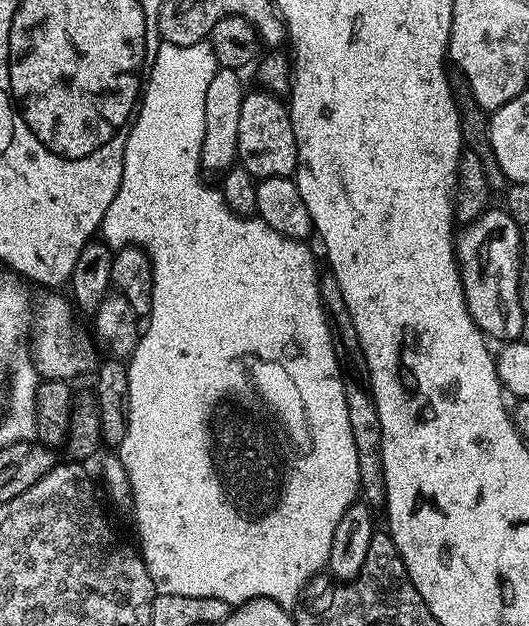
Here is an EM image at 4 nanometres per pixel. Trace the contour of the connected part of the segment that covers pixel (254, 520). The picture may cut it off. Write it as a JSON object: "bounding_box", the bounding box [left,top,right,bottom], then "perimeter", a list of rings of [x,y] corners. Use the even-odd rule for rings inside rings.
{"bounding_box":[99,41,361,608],"perimeter":[[[208,41],[186,46],[170,42],[158,45],[155,64],[143,86],[137,119],[131,128],[131,136],[127,136],[127,148],[123,152],[123,180],[119,184],[119,192],[115,192],[115,200],[111,200],[101,221],[99,234],[106,246],[114,251],[125,246],[140,246],[149,257],[153,269],[153,295],[147,315],[149,322],[144,327],[149,334],[149,354],[141,354],[141,358],[137,358],[137,386],[133,386],[132,402],[137,402],[145,390],[161,390],[161,406],[149,398],[149,410],[133,410],[133,426],[127,424],[127,432],[121,441],[125,445],[125,459],[121,463],[123,468],[129,466],[127,476],[133,474],[129,492],[131,511],[137,517],[137,534],[141,537],[139,553],[149,569],[157,594],[214,598],[223,600],[230,608],[236,608],[253,598],[266,598],[279,607],[293,608],[298,605],[309,578],[315,577],[317,571],[328,565],[335,528],[354,501],[354,484],[361,481],[359,456],[355,456],[355,436],[351,433],[351,420],[347,415],[347,396],[343,396],[343,380],[335,360],[329,318],[321,303],[319,269],[313,263],[306,243],[283,237],[262,218],[231,212],[220,189],[213,187],[212,190],[205,186],[206,179],[201,168],[203,99],[207,96],[211,76],[215,76],[218,68]],[[209,430],[213,430],[213,450],[209,450]],[[145,434],[149,434],[149,446],[153,446],[153,452],[149,452],[149,446],[145,446]],[[137,454],[145,454],[147,460],[137,462]],[[225,454],[229,454],[229,458],[237,454],[241,462],[237,462],[237,466],[229,466],[229,462],[223,460]]]}

